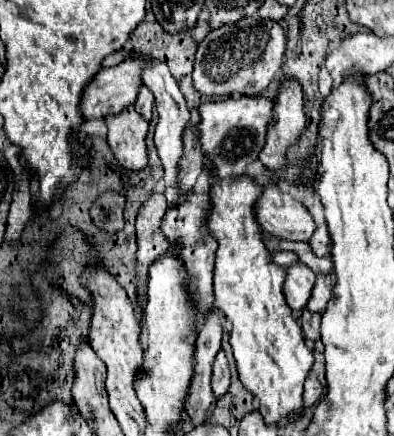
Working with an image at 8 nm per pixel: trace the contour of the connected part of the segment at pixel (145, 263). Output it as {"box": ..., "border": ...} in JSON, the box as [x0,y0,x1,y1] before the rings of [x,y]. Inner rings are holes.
{"box":[136,194,168,290],"border":[[[152,194],[152,198],[140,208],[136,218],[138,236],[138,286],[146,290],[148,266],[168,250],[168,240],[162,234],[162,220],[166,214],[166,198],[162,194]]]}

